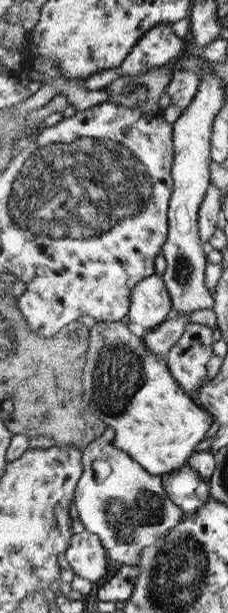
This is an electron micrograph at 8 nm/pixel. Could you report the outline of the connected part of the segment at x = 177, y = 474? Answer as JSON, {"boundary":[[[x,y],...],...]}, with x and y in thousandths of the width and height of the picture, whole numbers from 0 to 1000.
{"boundary":[[[833,755],[741,775],[724,796],[811,840],[851,838],[917,817],[917,790],[873,780]]]}

